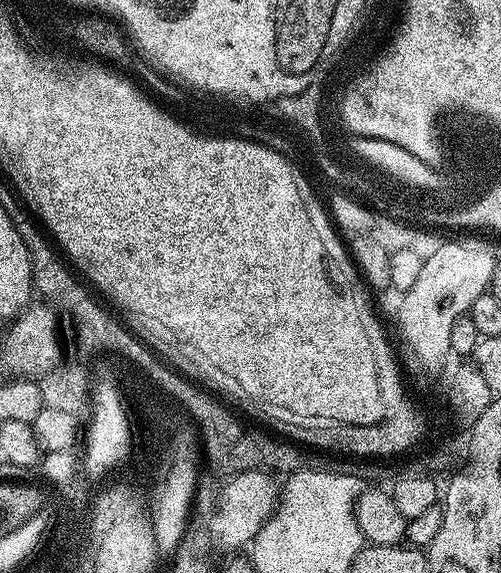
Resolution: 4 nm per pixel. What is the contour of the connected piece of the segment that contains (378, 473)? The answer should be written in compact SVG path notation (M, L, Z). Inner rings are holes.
M37 225L32 230L32 236L20 236L30 257L31 295L36 304L50 296L52 300L56 300L58 304L62 304L64 308L68 308L72 312L72 316L74 316L74 320L78 322L78 328L80 328L82 335L81 347L84 351L84 354L77 358L78 368L71 372L70 378L60 373L60 370L54 370L39 379L38 383L47 407L63 410L66 414L77 418L87 417L89 415L89 400L85 394L85 366L88 364L90 356L98 354L98 350L120 348L122 354L130 356L136 362L136 366L140 364L140 368L144 368L158 384L162 384L168 392L172 392L174 396L184 400L184 404L192 410L192 414L200 422L200 428L202 428L202 434L204 434L204 440L206 440L202 450L205 463L208 466L216 466L217 472L223 475L240 474L245 471L260 471L267 474L277 474L276 472L295 474L306 467L315 472L336 473L343 474L346 477L358 478L364 484L384 484L393 477L394 471L392 472L390 467L382 465L385 463L376 460L355 459L349 456L334 457L322 452L313 453L312 455L314 456L306 460L304 454L306 452L289 441L277 438L276 436L242 430L236 424L236 420L232 420L232 417L225 410L222 410L216 404L212 404L206 396L202 396L200 392L196 392L188 384L180 382L176 376L168 374L164 368L160 368L136 342L132 342L120 328L116 328L116 324L110 322L86 298L86 294L68 278L68 274L58 266L58 262L56 262L57 251L54 248L50 248L51 243L45 238L45 235L39 230ZM32 236L36 236L36 240L32 240Z

